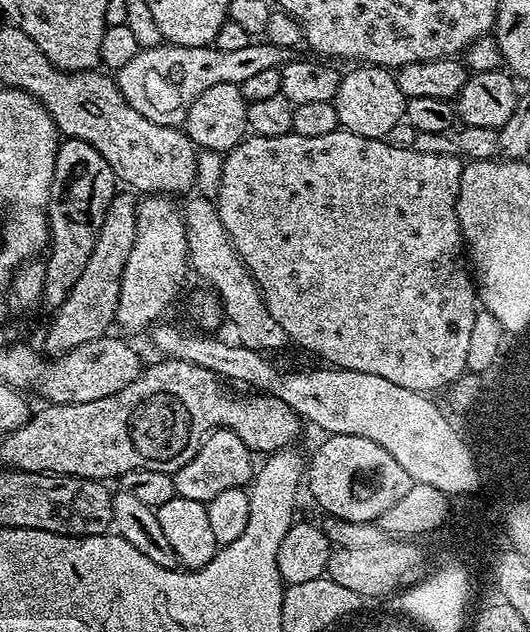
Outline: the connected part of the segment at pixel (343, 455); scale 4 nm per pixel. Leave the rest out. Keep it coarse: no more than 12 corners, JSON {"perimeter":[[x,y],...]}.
{"perimeter":[[333,434],[305,486],[324,515],[374,523],[413,481],[381,445]]}

